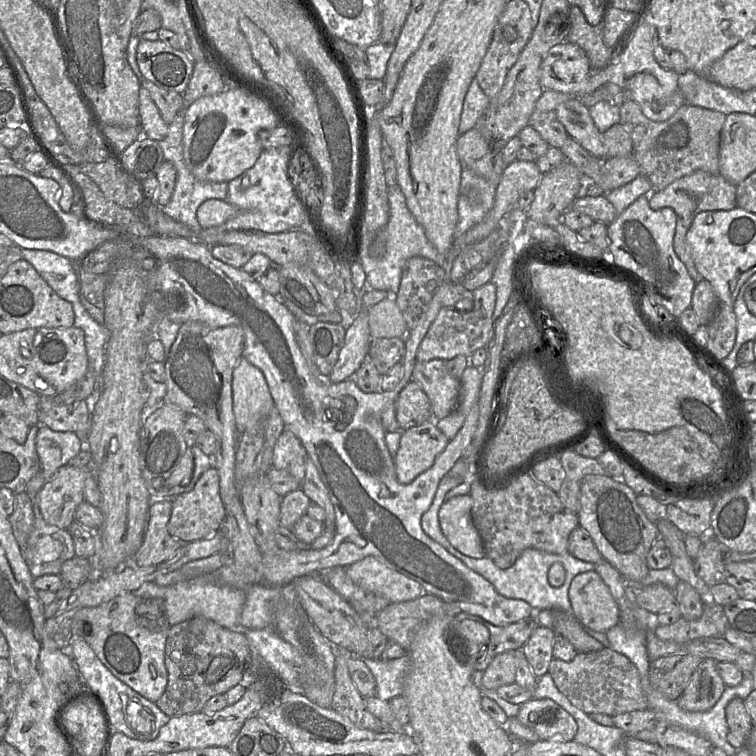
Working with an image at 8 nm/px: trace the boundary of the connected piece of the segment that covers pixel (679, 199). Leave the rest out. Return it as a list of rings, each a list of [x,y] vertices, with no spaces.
[[[695,171],[692,174],[679,178],[668,187],[660,191],[653,191],[649,195],[649,205],[652,210],[672,208],[677,216],[673,248],[678,258],[685,265],[689,275],[695,283],[703,280],[697,271],[691,248],[687,242],[686,235],[693,222],[694,217],[702,211],[724,211],[731,210],[737,206],[736,185],[726,180],[720,174],[710,174],[704,171]]]

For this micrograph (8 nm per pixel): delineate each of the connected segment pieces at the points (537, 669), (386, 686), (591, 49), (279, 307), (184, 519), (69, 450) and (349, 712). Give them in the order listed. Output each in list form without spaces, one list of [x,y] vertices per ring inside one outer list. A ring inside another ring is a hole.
[[[539,624],[521,648],[536,678],[548,673],[555,635],[553,628]]]
[[[407,650],[397,659],[362,659],[376,680],[376,697],[389,701],[402,694],[406,674],[410,668],[410,657]]]
[[[570,5],[571,29],[567,41],[578,45],[586,54],[593,71],[605,68],[623,48],[622,40],[616,47],[609,47],[603,40],[603,24],[588,23],[581,9]]]
[[[159,235],[145,237],[140,240],[140,244],[157,260],[156,269],[144,274],[152,278],[150,290],[156,289],[163,295],[162,317],[167,317],[179,324],[197,321],[212,328],[236,325],[243,329],[245,337],[243,357],[262,371],[285,429],[299,438],[328,491],[335,512],[335,532],[332,541],[319,550],[304,547],[301,550],[288,552],[280,549],[274,554],[263,555],[262,582],[264,584],[285,586],[296,578],[325,573],[334,567],[346,568],[367,556],[373,556],[387,567],[418,582],[425,593],[449,603],[453,610],[461,610],[481,617],[493,625],[506,626],[536,613],[526,601],[500,595],[489,581],[448,553],[440,544],[427,536],[421,527],[421,517],[430,508],[439,482],[448,474],[473,440],[480,411],[478,402],[473,405],[463,426],[436,457],[433,465],[411,483],[401,484],[397,480],[394,456],[386,446],[386,432],[381,424],[383,410],[388,404],[395,403],[399,393],[395,391],[365,393],[358,388],[352,378],[332,384],[323,384],[317,380],[311,373],[297,343],[293,329],[295,317],[291,311],[279,297],[267,293],[259,281],[252,279],[243,269],[232,267],[213,257],[210,246],[197,240]]]
[[[213,467],[206,470],[196,482],[192,490],[175,496],[168,523],[169,533],[183,543],[191,543],[210,538],[220,531],[225,519],[225,507],[220,496],[218,470]]]
[[[43,424],[37,426],[36,451],[46,481],[52,480],[57,471],[70,464],[82,449],[90,451],[88,439],[82,443],[76,433],[56,432]]]
[[[348,649],[336,650],[335,690],[331,709],[347,717],[359,727],[376,732],[382,731],[385,729],[382,722],[367,709],[364,697],[351,679],[347,662],[353,656]]]

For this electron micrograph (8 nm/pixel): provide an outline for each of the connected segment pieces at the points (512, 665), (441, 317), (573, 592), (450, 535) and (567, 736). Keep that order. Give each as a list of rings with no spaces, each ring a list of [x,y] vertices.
[[[519,650],[506,651],[495,656],[483,671],[482,686],[491,690],[515,683],[516,655]]]
[[[491,282],[472,291],[473,309],[467,313],[442,307],[416,352],[416,362],[432,359],[449,360],[462,355],[470,357],[476,350],[487,348],[493,337],[493,313],[496,302],[496,288]]]
[[[597,572],[576,575],[568,595],[573,615],[585,628],[606,632],[620,622],[619,606]]]
[[[458,495],[445,500],[438,512],[442,533],[448,542],[465,556],[485,557],[482,539],[472,517],[473,500],[470,495]]]
[[[532,698],[520,706],[516,717],[541,740],[569,742],[577,733],[573,716],[550,699]]]

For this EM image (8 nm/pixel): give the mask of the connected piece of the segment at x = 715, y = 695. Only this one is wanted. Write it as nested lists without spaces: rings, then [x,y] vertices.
[[[703,659],[678,699],[680,708],[687,712],[705,712],[720,699],[725,684],[717,672],[717,661]]]

